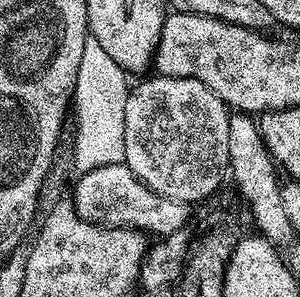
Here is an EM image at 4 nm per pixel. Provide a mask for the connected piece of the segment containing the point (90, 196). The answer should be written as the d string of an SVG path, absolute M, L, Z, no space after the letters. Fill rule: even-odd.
M126 163L95 167L94 170L81 173L78 178L72 201L76 213L84 221L102 224L105 227L137 228L160 238L171 236L174 232L187 227L191 207L164 198L150 190L133 174Z

